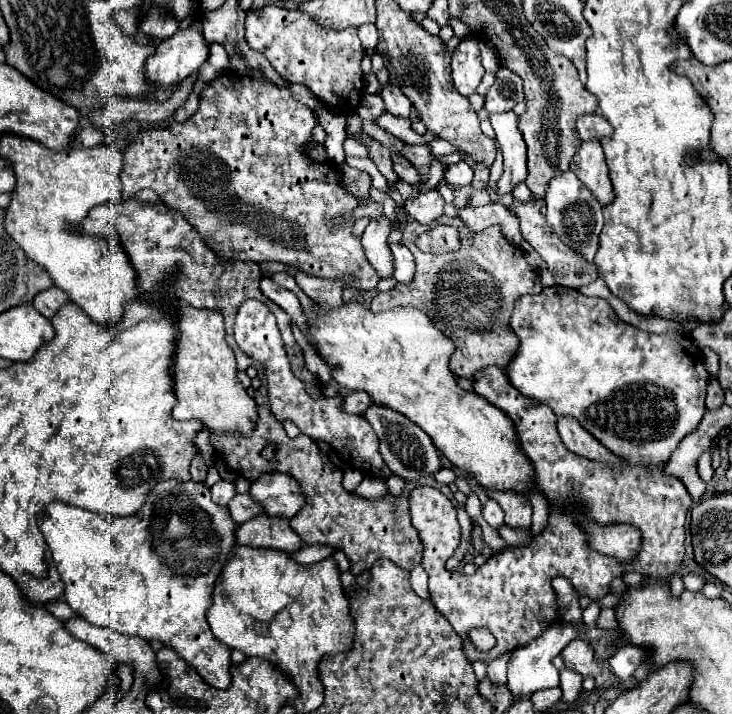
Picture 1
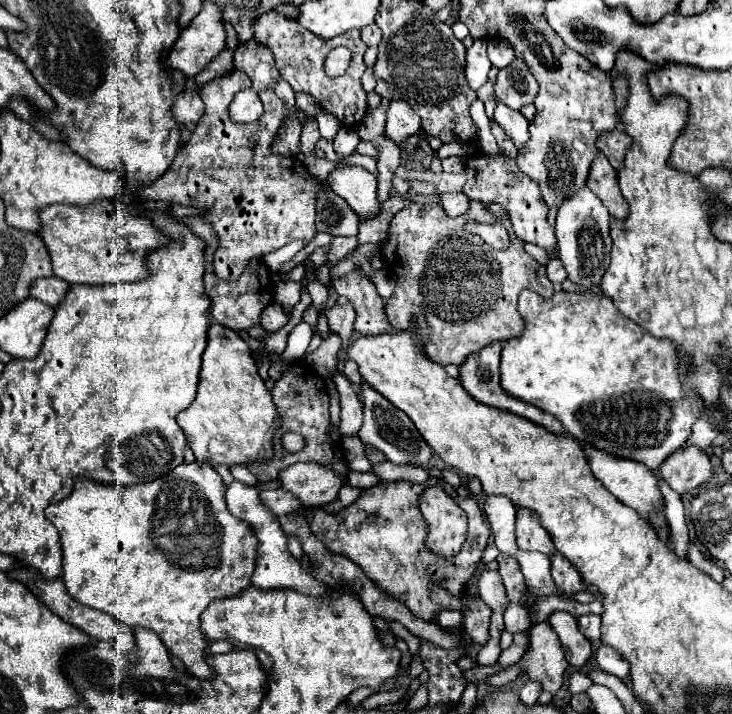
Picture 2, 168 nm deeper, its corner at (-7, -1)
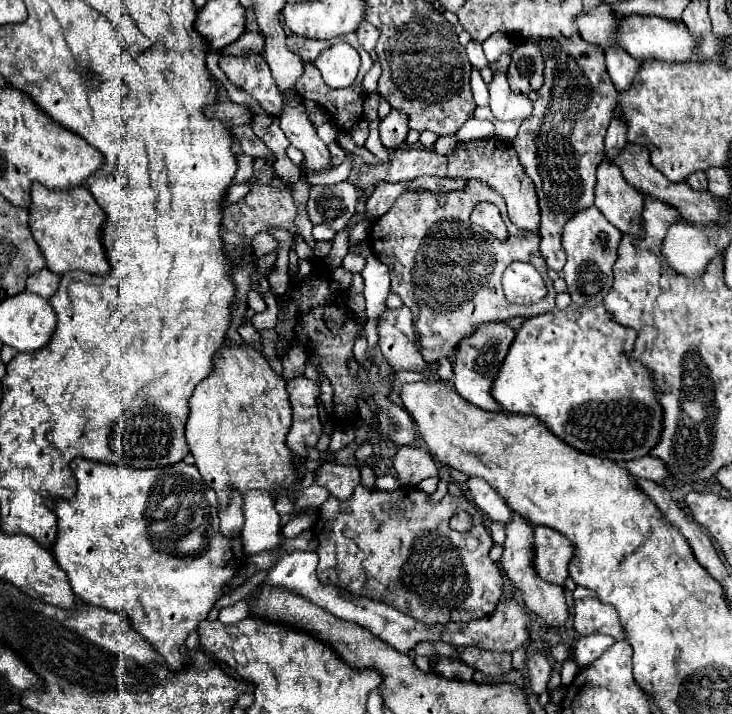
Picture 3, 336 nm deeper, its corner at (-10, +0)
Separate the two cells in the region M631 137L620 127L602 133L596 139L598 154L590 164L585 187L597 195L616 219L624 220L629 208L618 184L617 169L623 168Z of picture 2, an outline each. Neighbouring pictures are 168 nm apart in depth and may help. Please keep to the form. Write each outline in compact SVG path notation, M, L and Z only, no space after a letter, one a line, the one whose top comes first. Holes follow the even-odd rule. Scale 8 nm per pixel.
M620 127L602 133L596 139L596 147L610 161L615 170L623 168L626 150L630 146L631 137L628 136Z
M600 150L590 164L585 187L599 197L613 217L620 220L626 219L629 208L618 184L617 170Z

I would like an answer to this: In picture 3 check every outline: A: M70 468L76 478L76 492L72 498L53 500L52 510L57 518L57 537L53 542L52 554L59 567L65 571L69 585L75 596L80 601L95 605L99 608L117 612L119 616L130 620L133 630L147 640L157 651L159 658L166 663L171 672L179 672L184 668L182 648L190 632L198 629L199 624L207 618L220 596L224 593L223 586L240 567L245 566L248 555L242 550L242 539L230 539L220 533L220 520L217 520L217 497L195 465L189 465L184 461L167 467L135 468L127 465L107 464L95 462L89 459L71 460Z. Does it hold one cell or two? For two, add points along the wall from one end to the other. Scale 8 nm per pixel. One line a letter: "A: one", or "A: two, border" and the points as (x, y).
A: one

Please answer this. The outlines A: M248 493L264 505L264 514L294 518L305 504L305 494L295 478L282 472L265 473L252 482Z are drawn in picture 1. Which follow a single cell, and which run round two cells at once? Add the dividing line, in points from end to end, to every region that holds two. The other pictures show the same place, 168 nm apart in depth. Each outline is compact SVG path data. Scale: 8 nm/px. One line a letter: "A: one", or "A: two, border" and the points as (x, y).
A: one

